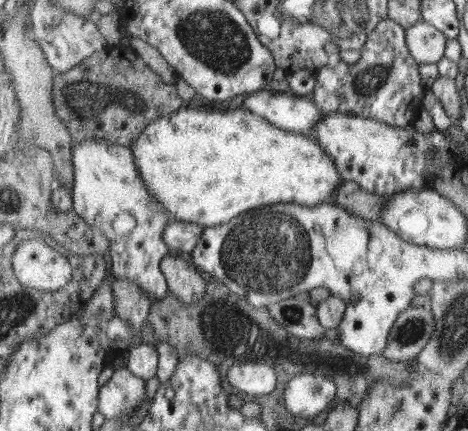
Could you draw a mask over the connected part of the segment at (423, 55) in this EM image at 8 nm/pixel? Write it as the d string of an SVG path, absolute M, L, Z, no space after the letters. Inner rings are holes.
M423 20L406 30L406 43L410 54L420 64L437 64L446 53L447 38Z

